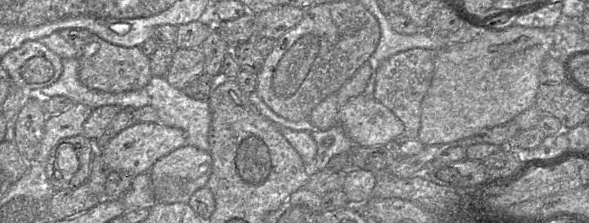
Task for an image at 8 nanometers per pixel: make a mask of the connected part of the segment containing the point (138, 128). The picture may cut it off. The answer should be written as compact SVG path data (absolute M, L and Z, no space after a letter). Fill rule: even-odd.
M160 122L133 123L98 151L110 171L125 172L137 176L149 172L158 159L184 145L186 145L186 136L181 129L169 127Z

